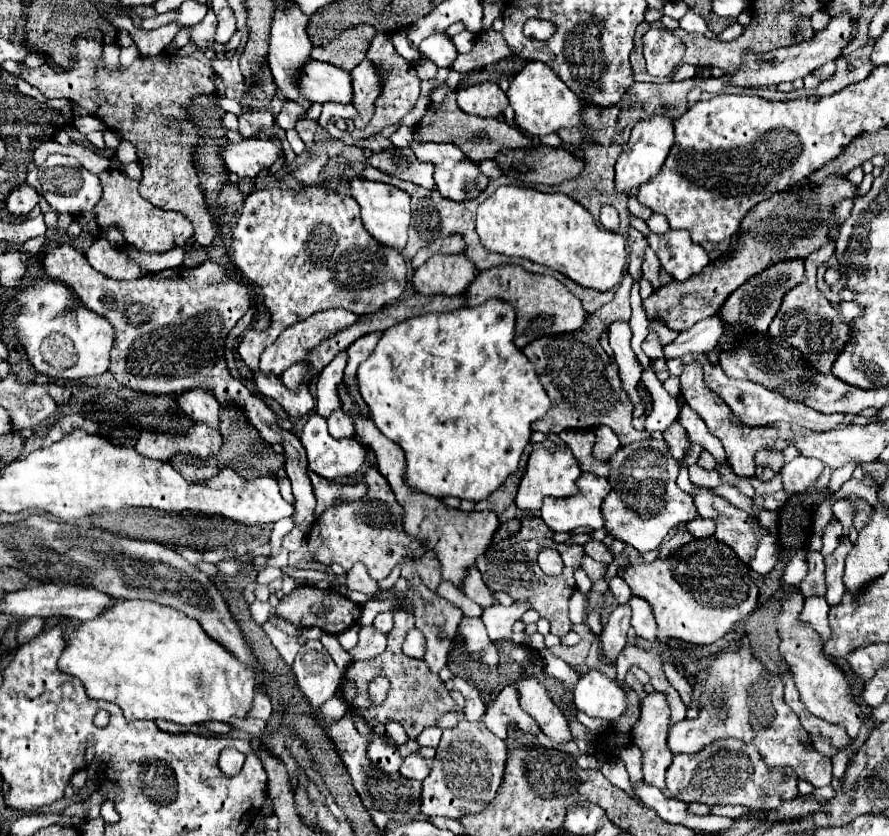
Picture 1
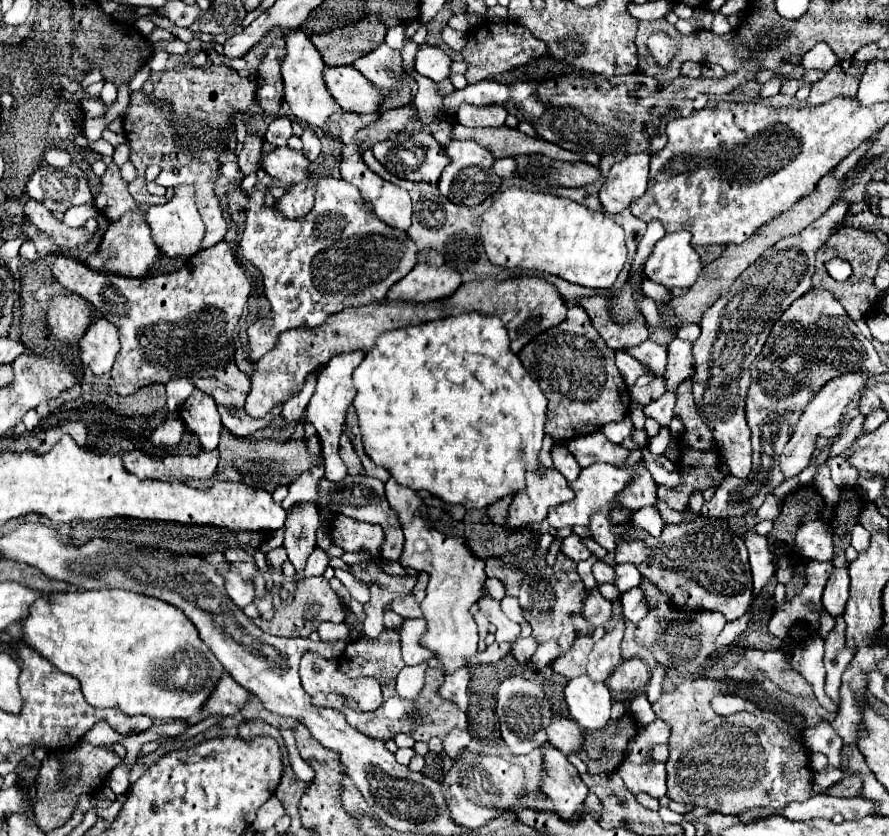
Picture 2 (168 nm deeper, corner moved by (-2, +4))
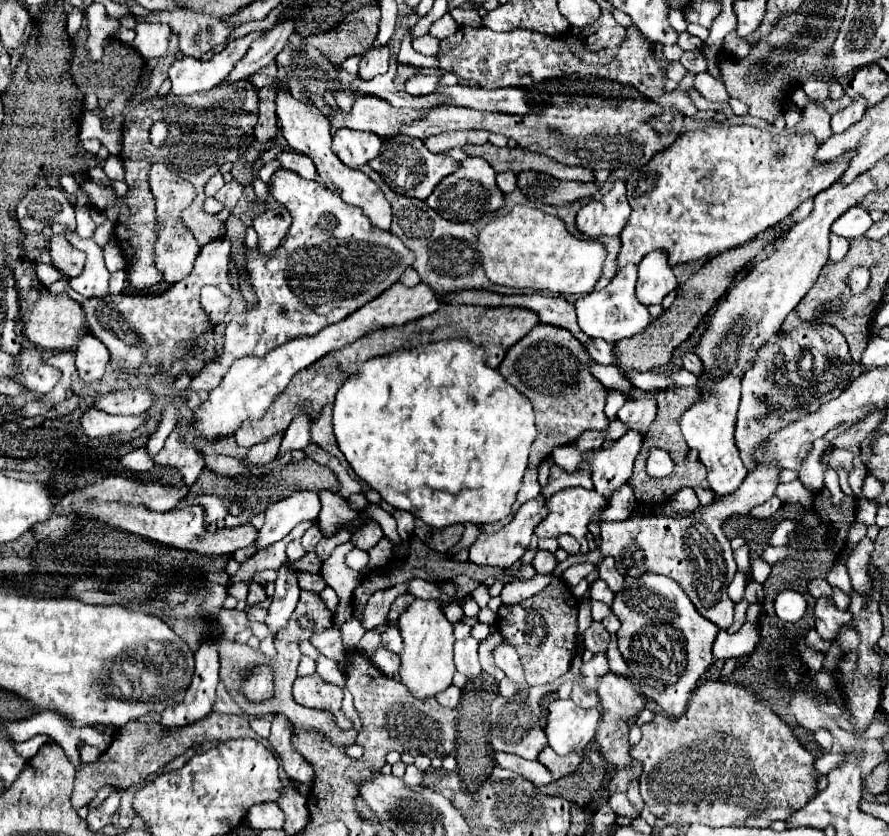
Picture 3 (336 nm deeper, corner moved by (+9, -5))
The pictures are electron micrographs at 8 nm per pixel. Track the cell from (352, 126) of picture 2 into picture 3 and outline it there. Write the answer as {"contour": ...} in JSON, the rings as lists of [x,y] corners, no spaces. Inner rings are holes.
{"contour":[[[341,128],[333,136],[333,152],[339,160],[351,168],[361,168],[373,160],[381,150],[381,138],[377,134],[369,134],[363,130]]]}

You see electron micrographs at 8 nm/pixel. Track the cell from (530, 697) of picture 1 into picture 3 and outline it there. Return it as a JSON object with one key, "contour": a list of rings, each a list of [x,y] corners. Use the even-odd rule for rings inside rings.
{"contour":[[[549,746],[539,754],[539,762],[553,774],[553,778],[563,778],[569,776],[577,770],[577,766],[581,764],[581,756],[579,754],[567,754],[567,756],[559,756],[553,750],[549,750]]]}

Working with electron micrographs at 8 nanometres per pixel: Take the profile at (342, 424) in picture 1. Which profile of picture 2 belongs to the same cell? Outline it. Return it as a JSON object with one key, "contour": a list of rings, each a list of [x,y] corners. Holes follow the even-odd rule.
{"contour":[[[350,351],[350,353],[338,353],[336,357],[332,357],[332,361],[326,365],[326,369],[320,373],[318,377],[318,385],[316,385],[316,393],[312,395],[306,415],[306,421],[312,421],[316,427],[316,433],[320,435],[320,441],[324,445],[324,461],[326,461],[326,475],[330,481],[342,481],[348,475],[348,467],[344,465],[344,461],[340,459],[340,435],[346,429],[346,413],[348,407],[352,405],[354,397],[356,397],[356,387],[352,381],[352,373],[354,369],[362,363],[364,359],[364,351]]]}

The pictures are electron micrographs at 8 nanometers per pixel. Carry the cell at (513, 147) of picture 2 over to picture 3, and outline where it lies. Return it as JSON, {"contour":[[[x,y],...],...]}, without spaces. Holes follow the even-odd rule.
{"contour":[[[481,144],[481,146],[465,146],[465,152],[469,152],[469,156],[479,156],[485,158],[493,170],[497,172],[523,172],[523,170],[533,170],[533,172],[543,172],[549,174],[557,180],[575,180],[575,182],[595,182],[593,172],[581,166],[567,166],[561,164],[553,158],[547,158],[543,154],[535,154],[529,152],[525,148],[497,148],[493,144]]]}

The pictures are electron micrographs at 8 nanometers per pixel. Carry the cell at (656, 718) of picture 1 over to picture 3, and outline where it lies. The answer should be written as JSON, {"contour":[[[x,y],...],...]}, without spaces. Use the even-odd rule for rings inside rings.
{"contour":[[[617,792],[609,798],[609,806],[611,810],[617,814],[617,816],[623,816],[623,818],[637,818],[637,812],[629,806],[629,800],[625,798],[623,792]]]}

